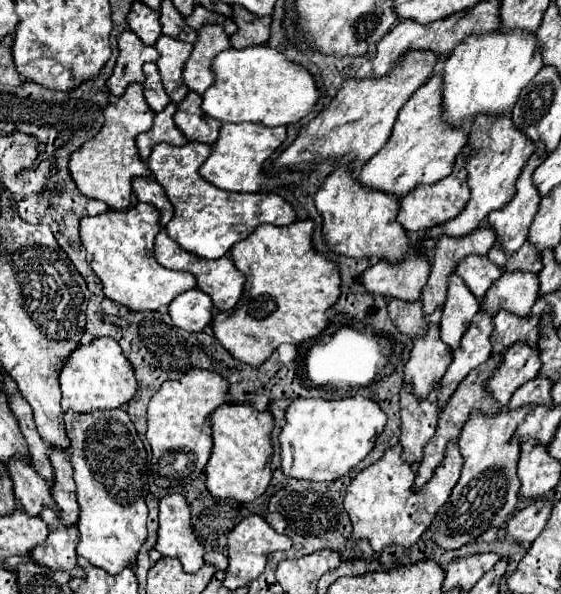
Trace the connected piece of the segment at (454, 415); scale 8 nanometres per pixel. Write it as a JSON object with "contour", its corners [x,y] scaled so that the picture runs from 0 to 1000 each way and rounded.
{"contour":[[[875,598],[875,601],[868,604],[868,611],[854,614],[847,625],[840,625],[840,628],[818,645],[818,652],[815,652],[815,658],[804,665],[800,678],[790,685],[790,692],[786,692],[786,699],[783,699],[779,726],[775,726],[775,732],[768,736],[768,742],[761,746],[761,753],[754,756],[754,766],[758,766],[758,769],[754,769],[754,776],[747,779],[743,806],[740,806],[740,820],[743,820],[743,823],[754,820],[754,816],[761,813],[761,806],[768,806],[775,786],[786,779],[786,773],[790,773],[790,766],[793,766],[797,746],[800,746],[800,742],[811,742],[811,739],[818,736],[818,729],[822,729],[822,722],[825,722],[825,715],[829,715],[829,709],[836,705],[836,695],[840,695],[843,689],[854,689],[854,692],[861,692],[861,695],[868,695],[868,699],[889,695],[889,689],[893,689],[889,678],[882,678],[882,672],[875,672],[875,665],[868,665],[868,655],[861,652],[861,645],[868,645],[868,638],[875,635],[875,625],[882,625],[882,618],[889,618],[889,604],[897,604],[897,598]]]}

